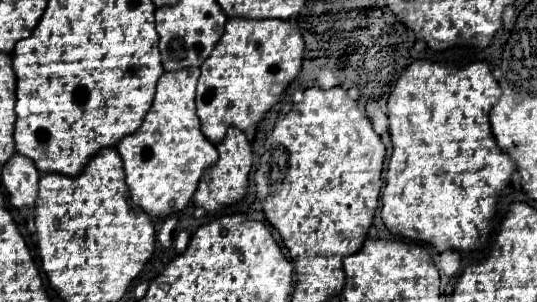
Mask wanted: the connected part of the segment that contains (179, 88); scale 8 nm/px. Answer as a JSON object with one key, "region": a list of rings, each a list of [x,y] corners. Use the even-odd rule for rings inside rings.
{"region":[[[194,67],[164,73],[158,79],[156,97],[142,127],[124,137],[116,147],[124,161],[130,197],[150,217],[168,217],[182,211],[192,199],[204,169],[218,161],[218,151],[200,131],[200,119],[196,115],[194,97],[198,77],[200,69]]]}

